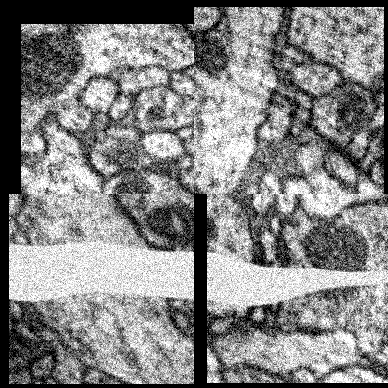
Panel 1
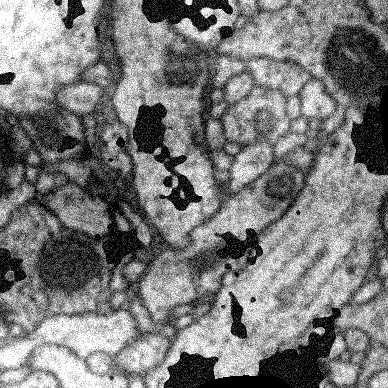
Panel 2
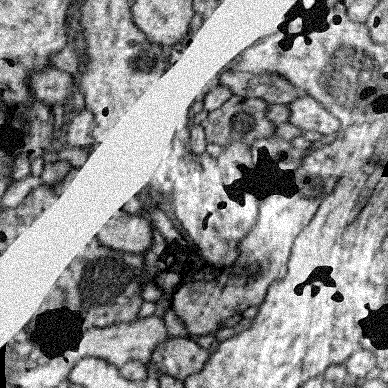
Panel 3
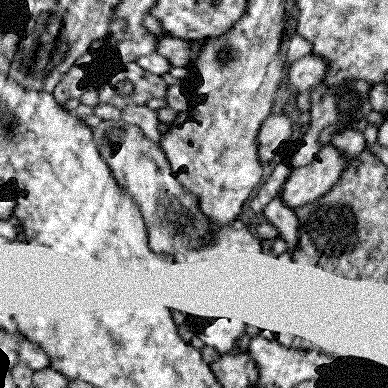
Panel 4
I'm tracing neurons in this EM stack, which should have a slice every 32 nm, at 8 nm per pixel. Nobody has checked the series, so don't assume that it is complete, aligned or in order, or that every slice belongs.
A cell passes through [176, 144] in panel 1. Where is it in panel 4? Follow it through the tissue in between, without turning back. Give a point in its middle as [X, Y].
[136, 113]

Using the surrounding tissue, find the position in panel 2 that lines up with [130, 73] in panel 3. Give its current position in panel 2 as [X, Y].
[169, 85]

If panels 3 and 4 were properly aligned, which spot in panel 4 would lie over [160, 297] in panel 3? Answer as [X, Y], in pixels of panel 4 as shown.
[273, 247]

